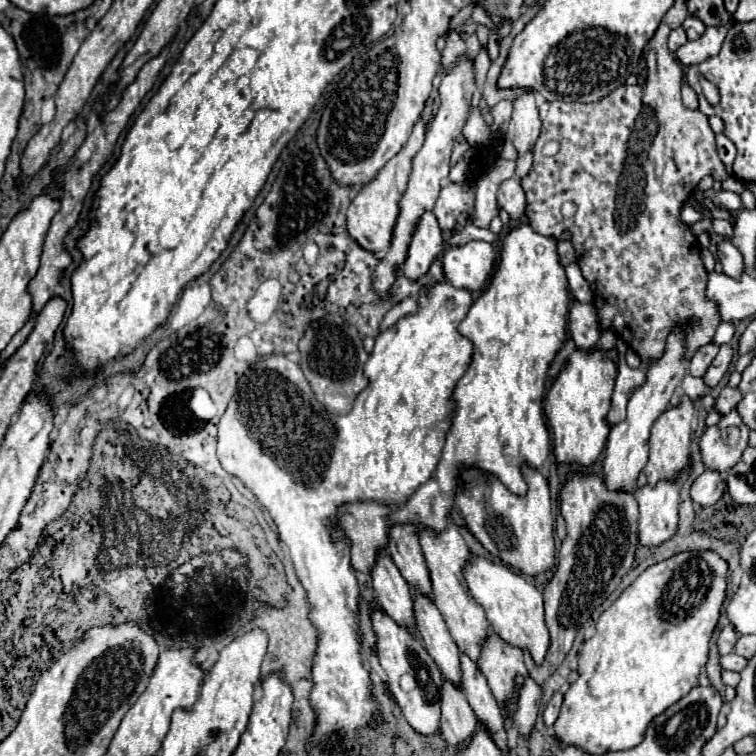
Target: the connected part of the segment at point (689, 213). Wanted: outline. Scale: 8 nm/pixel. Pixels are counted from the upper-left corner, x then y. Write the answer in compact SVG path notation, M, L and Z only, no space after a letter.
M686 203L686 205L682 207L682 221L684 221L686 225L694 225L694 223L702 221L702 213L700 213L696 207L692 207L690 203Z

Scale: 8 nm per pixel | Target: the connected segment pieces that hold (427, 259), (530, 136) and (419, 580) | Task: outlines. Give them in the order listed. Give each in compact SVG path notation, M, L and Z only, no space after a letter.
M424 213L412 237L408 257L402 265L404 275L408 279L418 281L422 275L426 275L426 271L442 255L442 251L444 251L444 241L442 241L442 231L438 227L438 221L434 213Z
M524 91L514 101L512 121L506 131L506 137L514 143L514 147L518 151L518 159L516 159L516 177L518 179L524 179L530 173L532 145L536 143L540 129L542 129L542 121L540 121L534 97L530 91Z
M412 525L392 527L388 551L406 583L412 587L412 591L422 591L422 595L432 599L430 571L426 571L426 559L422 559L422 547L418 543L414 527Z

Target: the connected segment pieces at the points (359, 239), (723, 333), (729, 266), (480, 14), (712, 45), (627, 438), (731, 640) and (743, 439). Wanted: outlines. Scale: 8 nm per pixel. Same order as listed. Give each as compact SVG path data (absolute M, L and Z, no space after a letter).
M418 121L412 129L412 135L408 139L408 145L394 157L386 163L386 167L378 173L378 177L360 189L360 193L354 197L354 201L350 203L348 207L348 213L346 213L346 227L348 227L348 233L350 237L366 251L370 253L380 253L382 249L386 249L390 245L390 239L392 239L392 227L396 223L396 217L398 217L398 201L402 197L402 193L406 191L406 183L408 183L408 175L410 175L410 169L412 169L412 159L414 155L418 153L418 149L422 147L424 143L424 137L426 137L426 131L424 131L424 123Z
M720 323L718 329L716 329L716 335L714 335L714 343L716 345L730 343L730 339L732 339L734 333L736 333L736 325L734 323Z
M722 241L718 245L718 259L720 259L726 275L730 275L734 279L738 279L738 275L742 275L744 259L742 259L740 251L730 241Z
M476 5L474 7L474 13L472 13L472 21L476 21L476 23L480 23L480 25L486 25L490 31L496 31L496 25L494 25L494 21L484 13L484 9L480 7L480 5Z
M726 23L726 25L720 25L720 27L708 27L706 33L700 39L688 41L674 55L684 65L698 65L698 63L718 55L718 51L720 51L730 27L732 27L732 23Z
M678 329L668 337L666 353L662 355L662 359L648 365L646 383L640 389L636 389L632 399L628 401L628 417L622 423L614 425L610 431L608 445L606 445L606 457L604 457L604 465L602 465L602 477L604 477L606 489L630 491L630 493L636 489L638 475L644 469L646 459L648 459L648 437L650 437L654 419L658 419L658 415L662 415L662 411L666 411L666 407L670 405L674 391L678 389L678 385L684 379L684 373L686 373L684 331Z
M726 625L726 627L720 631L720 637L718 637L718 651L720 651L720 655L732 653L736 641L738 641L738 635L736 635L734 627L732 627L732 625Z
M736 409L724 415L718 425L708 427L700 439L700 451L706 467L720 473L734 467L742 457L742 451L748 447L748 433L750 429L742 423Z

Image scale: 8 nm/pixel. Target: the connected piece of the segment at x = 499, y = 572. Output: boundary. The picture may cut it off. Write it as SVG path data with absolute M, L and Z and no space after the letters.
M472 557L468 561L464 567L464 577L472 597L484 607L494 633L512 647L530 651L534 663L542 663L546 651L550 649L550 631L546 631L542 593L506 565L496 565L482 557Z

